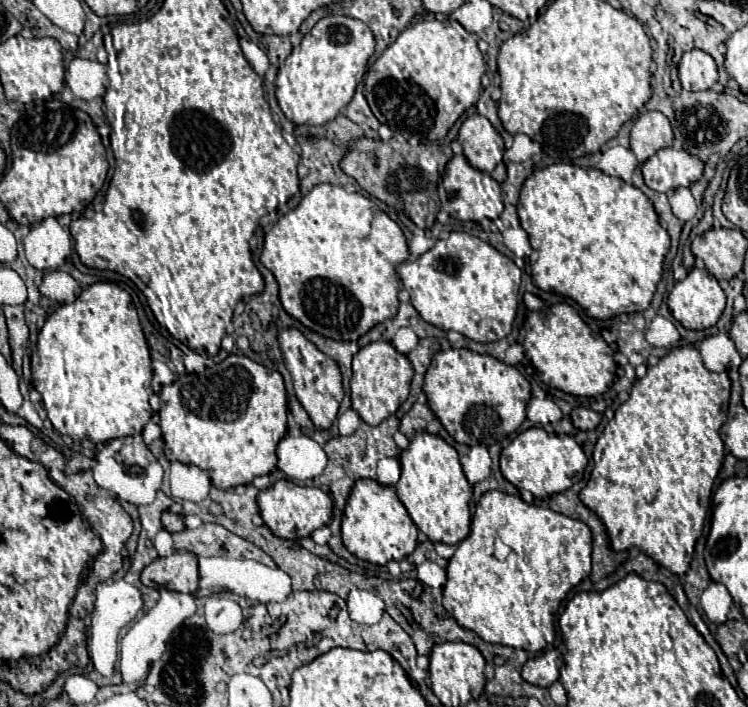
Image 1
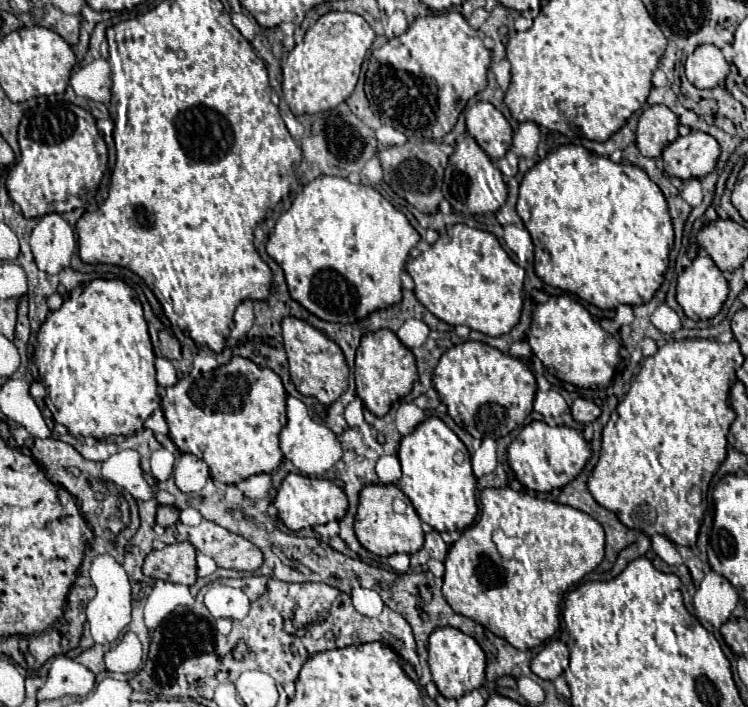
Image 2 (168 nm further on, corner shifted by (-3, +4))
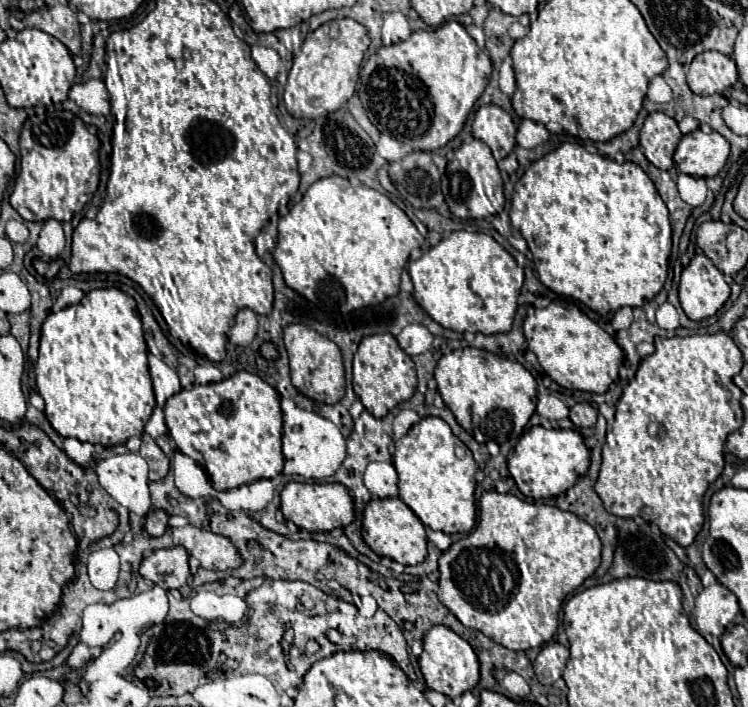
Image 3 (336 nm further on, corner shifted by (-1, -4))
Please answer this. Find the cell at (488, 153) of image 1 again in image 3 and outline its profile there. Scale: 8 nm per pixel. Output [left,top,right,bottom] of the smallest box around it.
[472,104,516,160]

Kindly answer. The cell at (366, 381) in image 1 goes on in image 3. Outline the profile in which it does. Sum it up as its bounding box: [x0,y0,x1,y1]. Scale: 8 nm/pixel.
[354,334,416,418]

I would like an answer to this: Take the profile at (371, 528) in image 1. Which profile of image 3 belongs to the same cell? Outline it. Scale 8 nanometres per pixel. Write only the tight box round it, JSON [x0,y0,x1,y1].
[362,498,426,566]

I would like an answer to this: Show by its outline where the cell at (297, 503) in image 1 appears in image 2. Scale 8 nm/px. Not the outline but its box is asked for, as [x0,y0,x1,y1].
[274,474,348,532]

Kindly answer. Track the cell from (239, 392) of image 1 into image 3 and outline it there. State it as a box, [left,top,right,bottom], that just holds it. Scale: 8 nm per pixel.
[164,370,284,490]

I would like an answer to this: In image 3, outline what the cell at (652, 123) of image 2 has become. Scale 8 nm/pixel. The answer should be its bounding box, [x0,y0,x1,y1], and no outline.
[640,112,682,170]

